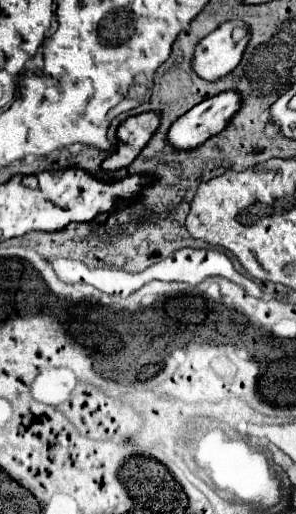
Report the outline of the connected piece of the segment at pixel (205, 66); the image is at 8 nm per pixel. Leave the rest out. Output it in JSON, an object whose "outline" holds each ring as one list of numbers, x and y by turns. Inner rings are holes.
{"outline":[[227,21,203,37,195,47,193,69,201,79,217,81,231,73,249,43,249,27,243,21]]}

